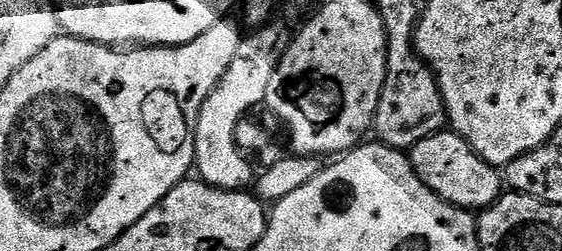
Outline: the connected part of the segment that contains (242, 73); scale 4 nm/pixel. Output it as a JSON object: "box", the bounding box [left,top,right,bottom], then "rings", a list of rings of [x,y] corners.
{"box":[195,21,291,190],"rings":[[[270,21],[269,25],[242,37],[239,52],[235,52],[235,60],[231,60],[231,68],[227,68],[223,80],[213,89],[211,96],[207,96],[199,112],[195,132],[195,170],[202,182],[221,190],[245,190],[255,182],[255,170],[253,174],[249,167],[250,159],[237,147],[235,128],[242,118],[253,112],[249,110],[265,102],[267,84],[271,84],[271,76],[275,76],[275,68],[289,47],[291,30],[277,21]]]}

